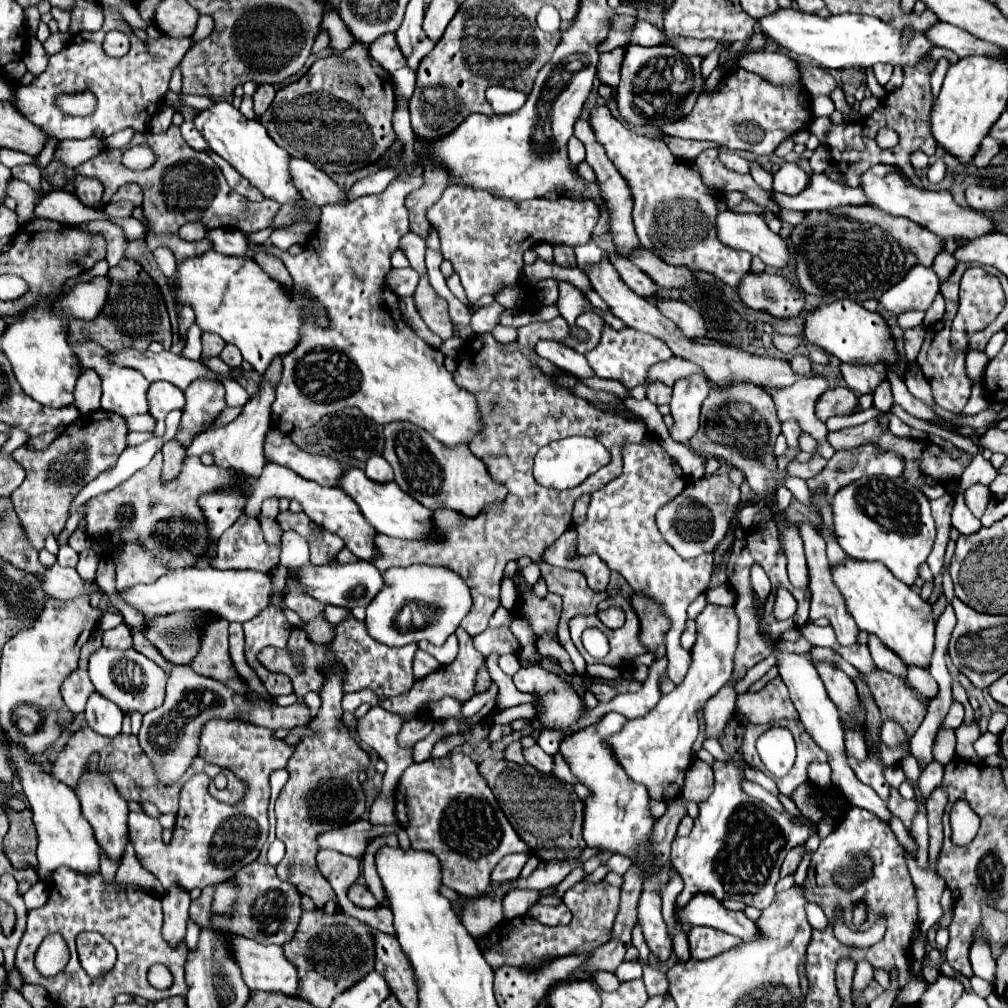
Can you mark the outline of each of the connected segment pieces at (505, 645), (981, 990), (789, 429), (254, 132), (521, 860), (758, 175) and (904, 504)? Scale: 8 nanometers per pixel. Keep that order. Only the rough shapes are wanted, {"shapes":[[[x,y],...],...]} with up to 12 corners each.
{"shapes":[[[503,628],[477,634],[475,648],[489,654],[517,654],[519,642]],[[973,976],[971,986],[981,996],[987,998],[993,986],[985,980]],[[783,422],[783,436],[787,444],[799,450],[797,438],[801,434],[801,428],[793,422]],[[221,100],[193,124],[265,198],[297,204],[291,156]],[[509,854],[493,868],[493,884],[519,878],[525,854]],[[751,162],[753,180],[771,190],[773,176],[765,172],[759,164]],[[867,476],[835,494],[837,542],[915,586],[935,542],[923,492]]]}

